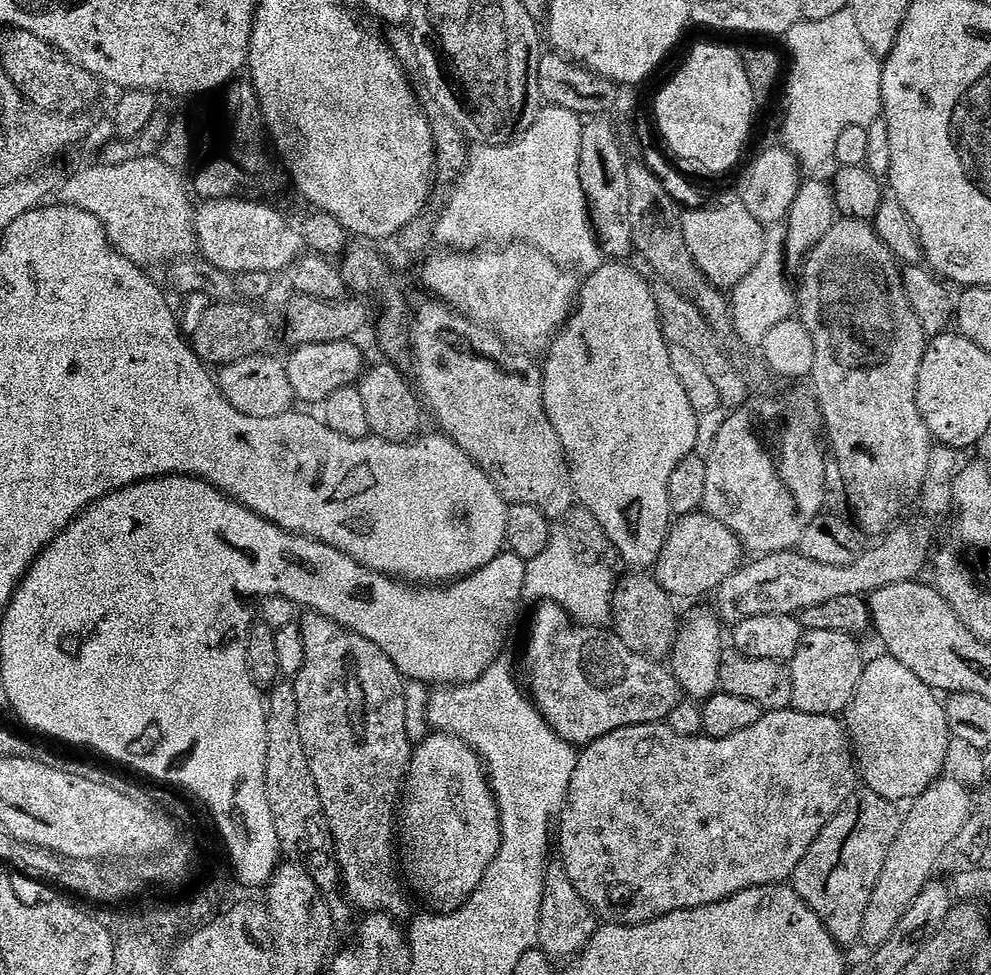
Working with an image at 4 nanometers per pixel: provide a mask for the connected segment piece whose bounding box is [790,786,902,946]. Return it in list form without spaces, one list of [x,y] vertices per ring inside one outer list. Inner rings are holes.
[[[857,787],[842,810],[838,810],[822,834],[818,834],[810,850],[806,850],[802,862],[798,862],[792,872],[790,887],[800,895],[810,910],[814,910],[814,914],[818,914],[822,926],[826,926],[826,930],[841,946],[855,945],[862,934],[862,918],[866,918],[866,906],[870,906],[870,894],[874,894],[874,886],[878,886],[878,878],[882,878],[882,866],[886,866],[886,858],[890,858],[894,838],[898,838],[902,823],[902,812],[899,810],[895,803],[879,797],[868,787]]]

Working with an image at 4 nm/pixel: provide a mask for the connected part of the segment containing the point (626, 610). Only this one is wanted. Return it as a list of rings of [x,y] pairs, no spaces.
[[[632,572],[628,575],[630,576],[626,577],[621,583],[620,581],[617,583],[613,593],[613,629],[623,645],[629,647],[634,653],[656,663],[663,663],[671,659],[678,633],[682,627],[680,621],[678,622],[678,614],[674,606],[676,605],[675,601],[651,575],[644,572]]]

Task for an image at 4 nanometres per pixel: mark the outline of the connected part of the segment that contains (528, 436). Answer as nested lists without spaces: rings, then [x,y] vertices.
[[[443,302],[424,304],[415,309],[412,322],[412,355],[416,364],[414,384],[423,403],[436,415],[443,435],[453,440],[492,480],[509,505],[536,507],[549,518],[564,516],[574,505],[572,474],[564,459],[564,447],[544,409],[544,390],[539,379],[527,380],[516,372],[507,372],[496,360],[479,356],[460,345],[460,340],[476,340],[482,331],[477,321],[449,308]]]

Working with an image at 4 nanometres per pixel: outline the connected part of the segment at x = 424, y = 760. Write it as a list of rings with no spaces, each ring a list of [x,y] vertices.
[[[436,732],[415,745],[412,766],[398,812],[398,840],[402,845],[402,872],[412,888],[436,914],[456,912],[478,890],[490,862],[500,849],[500,811],[485,765],[475,750],[457,736]]]

